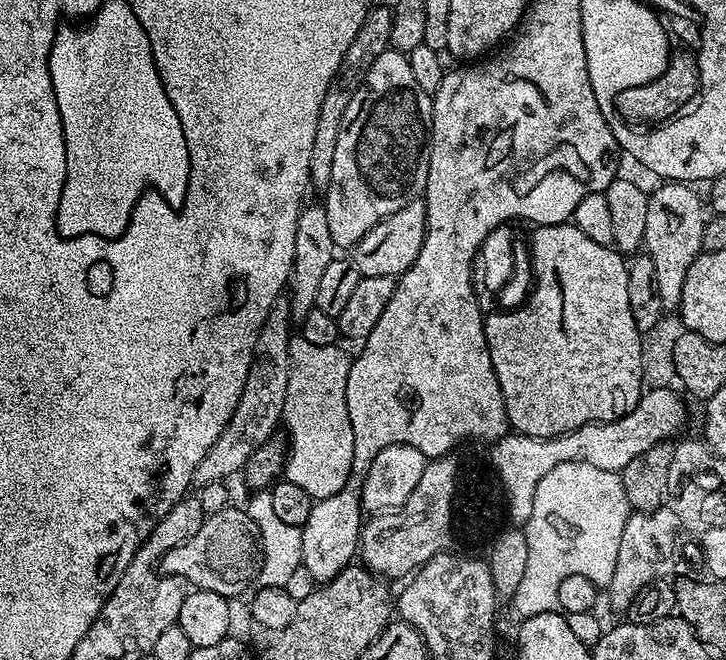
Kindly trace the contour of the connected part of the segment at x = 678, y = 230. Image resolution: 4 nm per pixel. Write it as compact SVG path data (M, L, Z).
M664 182L661 188L648 197L646 234L643 251L654 262L654 274L658 274L658 298L665 313L675 313L680 306L682 286L690 266L702 251L702 230L706 219L706 204L700 201L695 187L684 182Z

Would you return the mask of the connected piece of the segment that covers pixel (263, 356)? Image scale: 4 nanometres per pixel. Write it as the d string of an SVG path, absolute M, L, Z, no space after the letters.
M281 294L277 296L270 314L266 314L266 322L262 322L262 330L254 346L252 365L246 374L246 386L242 386L242 398L238 398L238 406L218 442L214 442L214 446L206 450L206 458L198 462L198 470L194 470L192 479L193 489L210 486L210 482L227 481L228 476L235 472L237 475L250 454L254 454L254 450L258 450L258 446L262 446L262 442L266 442L281 427L286 406L286 386L290 382L288 354L293 340L292 306L289 297Z

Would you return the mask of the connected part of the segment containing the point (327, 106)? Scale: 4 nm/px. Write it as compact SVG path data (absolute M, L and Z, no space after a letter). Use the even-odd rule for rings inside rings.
M374 6L369 10L362 22L362 30L358 30L354 42L350 42L350 50L346 50L342 66L326 90L326 98L322 98L318 127L314 130L314 150L310 153L310 184L313 189L327 190L330 186L330 174L334 170L334 146L338 146L338 130L342 130L346 106L350 106L350 98L354 98L354 94L360 89L370 66L374 66L374 62L383 52L389 51L391 21L391 7Z

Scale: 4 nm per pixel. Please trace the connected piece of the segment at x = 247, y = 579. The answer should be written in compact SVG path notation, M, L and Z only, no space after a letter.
M235 506L223 508L218 514L205 519L202 530L194 534L182 546L170 550L166 557L172 563L171 571L181 576L193 589L210 590L229 598L240 596L260 575L262 553L258 526L248 516L247 511L240 512Z

